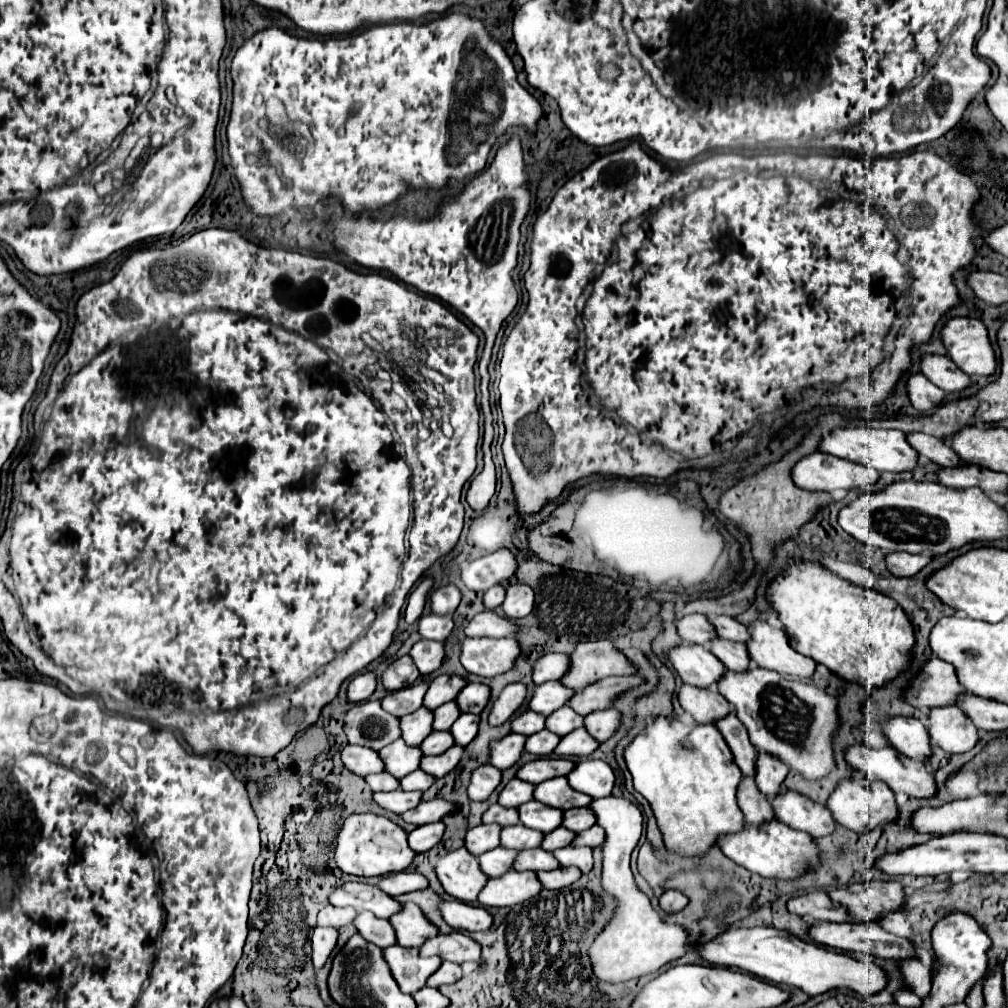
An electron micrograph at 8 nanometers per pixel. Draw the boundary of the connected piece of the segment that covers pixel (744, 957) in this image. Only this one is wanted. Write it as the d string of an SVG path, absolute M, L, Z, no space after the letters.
M730 927L716 939L702 943L698 955L712 965L736 967L776 985L798 987L806 995L820 995L838 987L848 987L862 995L874 995L886 985L886 973L878 965L862 963L848 955L828 951L774 927Z

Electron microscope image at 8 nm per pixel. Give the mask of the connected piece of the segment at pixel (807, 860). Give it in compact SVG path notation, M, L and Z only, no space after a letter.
M766 821L762 825L750 825L746 823L738 833L722 835L718 837L718 847L720 851L730 857L734 863L750 869L752 873L758 873L762 877L770 879L794 879L806 869L818 855L818 849L812 841L812 837L804 831L796 831L782 821Z

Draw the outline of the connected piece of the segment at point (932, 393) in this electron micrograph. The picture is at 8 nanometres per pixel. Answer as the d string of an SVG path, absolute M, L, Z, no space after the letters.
M912 373L906 381L906 391L910 397L910 403L918 411L928 411L942 403L944 391L938 389L934 383L930 383L922 373Z

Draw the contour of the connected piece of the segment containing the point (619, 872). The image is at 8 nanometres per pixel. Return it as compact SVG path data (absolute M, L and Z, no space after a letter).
M612 795L594 799L590 809L594 811L596 823L606 831L606 841L602 843L602 891L614 897L616 907L612 919L598 931L596 939L588 947L586 957L594 979L604 983L624 983L634 977L654 973L662 965L684 957L690 949L690 933L678 923L666 923L634 881L630 853L642 833L640 809L634 803Z

